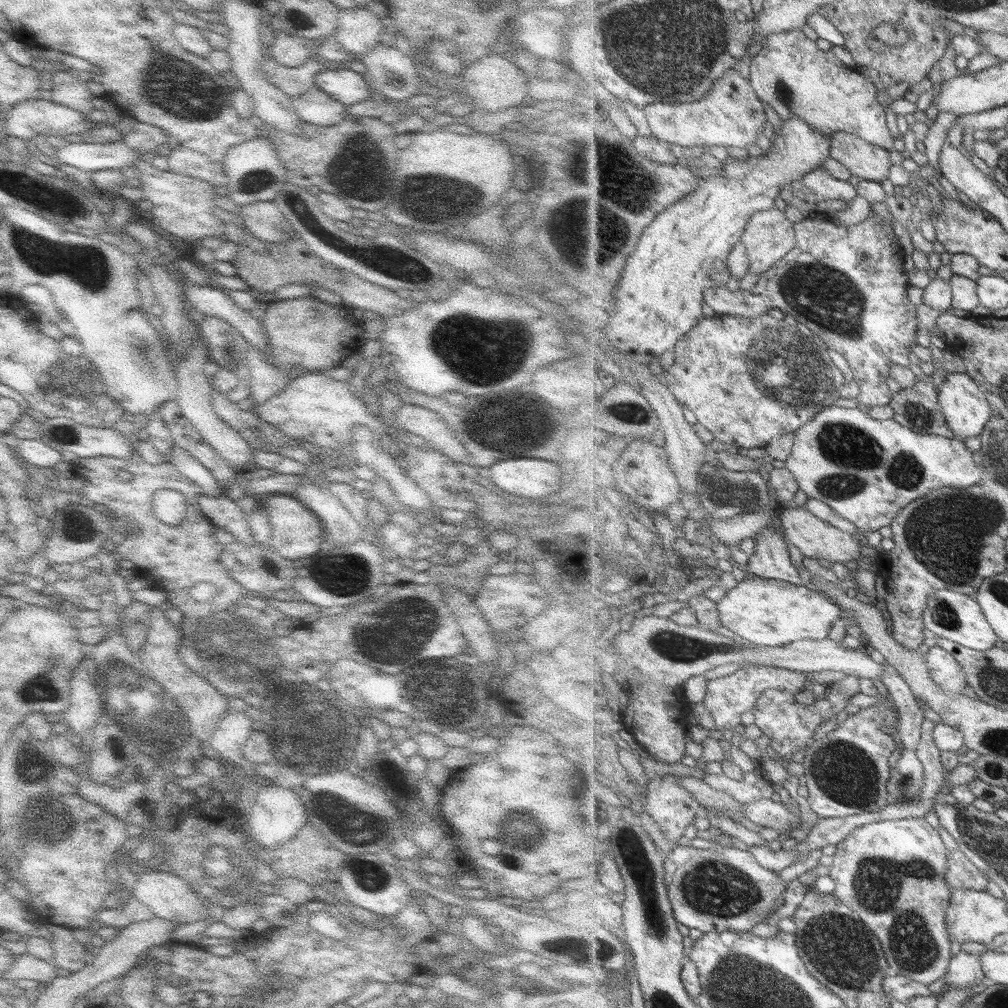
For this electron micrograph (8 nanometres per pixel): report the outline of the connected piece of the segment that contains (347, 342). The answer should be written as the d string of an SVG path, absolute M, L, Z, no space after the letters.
M315 296L271 301L261 322L268 334L265 358L274 368L288 374L296 368L306 373L320 373L340 367L365 341L363 322L354 317L351 308L330 304Z

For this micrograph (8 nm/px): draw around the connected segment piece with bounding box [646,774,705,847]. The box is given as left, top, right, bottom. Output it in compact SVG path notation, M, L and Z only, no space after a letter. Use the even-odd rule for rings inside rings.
M670 774L649 783L646 812L678 847L686 828L694 825L696 817L705 810L692 792L684 788L682 780Z

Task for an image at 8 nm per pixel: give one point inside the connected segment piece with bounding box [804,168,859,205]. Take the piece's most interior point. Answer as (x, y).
(825, 186)

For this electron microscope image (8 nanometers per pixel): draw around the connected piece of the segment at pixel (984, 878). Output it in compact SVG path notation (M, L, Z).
M962 849L949 850L948 883L953 891L969 888L986 892L990 878Z

